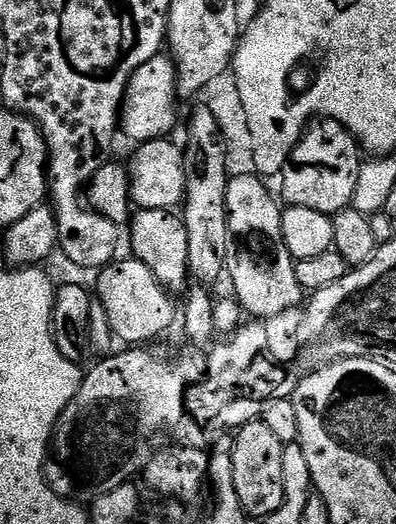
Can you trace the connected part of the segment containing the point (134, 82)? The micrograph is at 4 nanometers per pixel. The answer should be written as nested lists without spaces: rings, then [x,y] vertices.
[[[159,53],[151,57],[129,79],[129,88],[125,91],[125,102],[121,105],[121,118],[119,120],[120,130],[129,139],[134,139],[134,144],[140,145],[152,139],[163,139],[170,134],[169,130],[177,123],[177,103],[179,96],[177,93],[177,67],[173,64],[172,58],[168,54]]]

